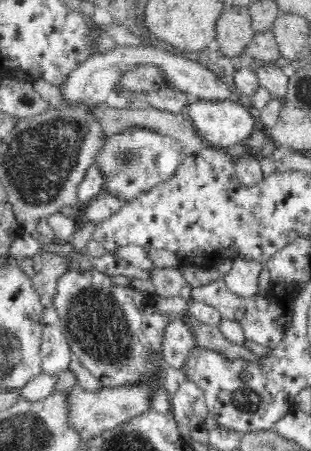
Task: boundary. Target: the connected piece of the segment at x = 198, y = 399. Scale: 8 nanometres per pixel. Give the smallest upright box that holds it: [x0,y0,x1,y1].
[169,379,208,429]

